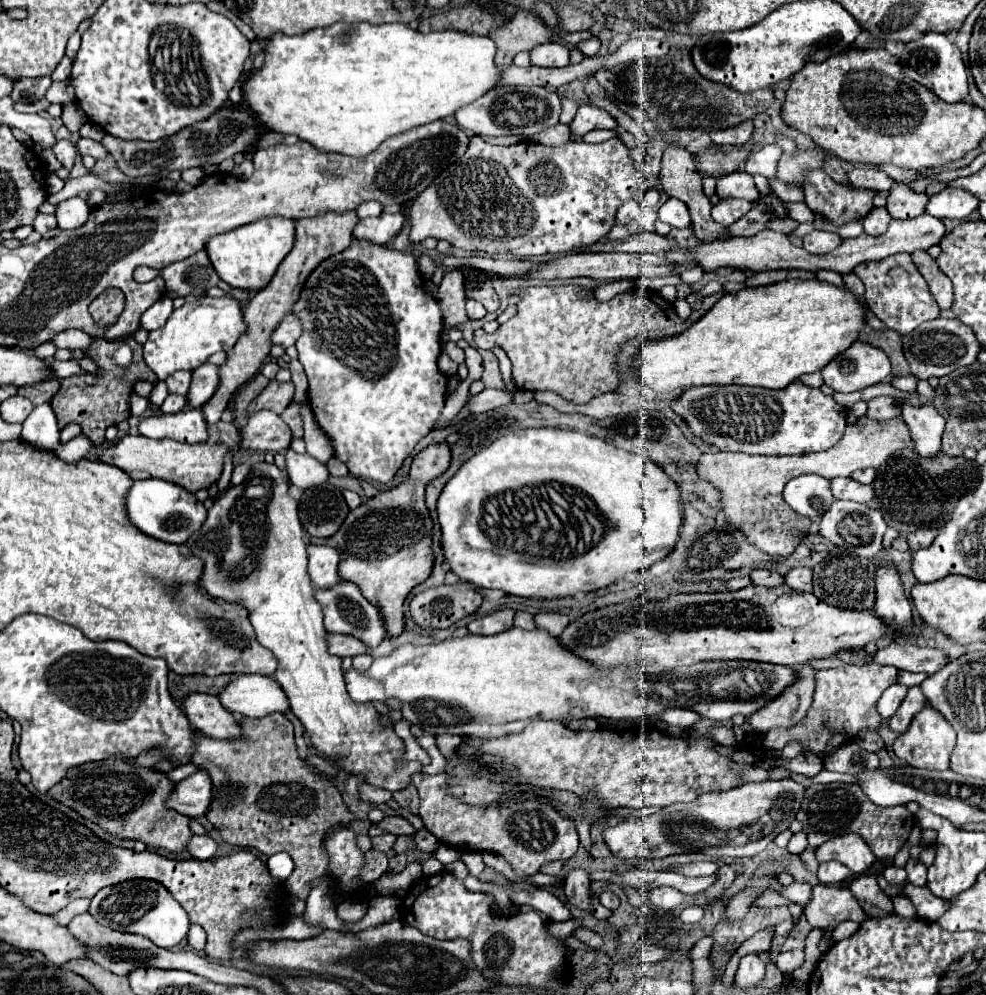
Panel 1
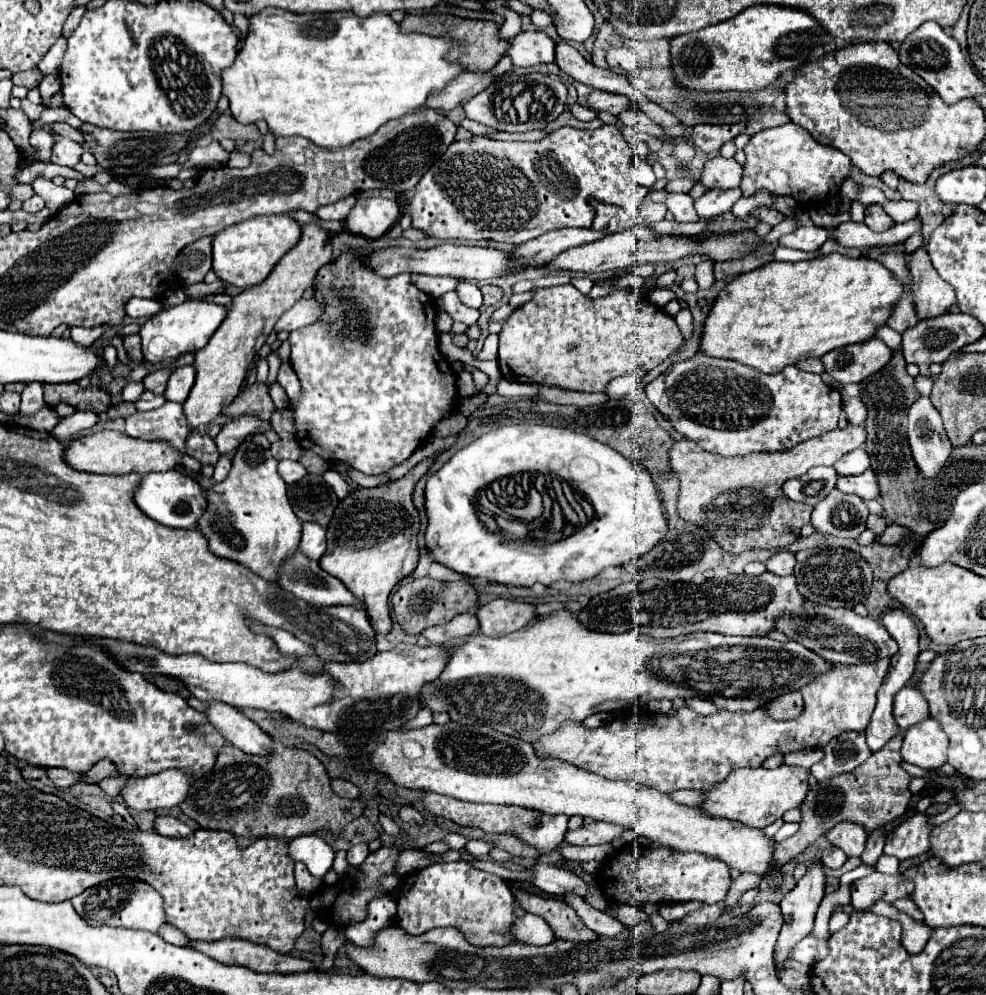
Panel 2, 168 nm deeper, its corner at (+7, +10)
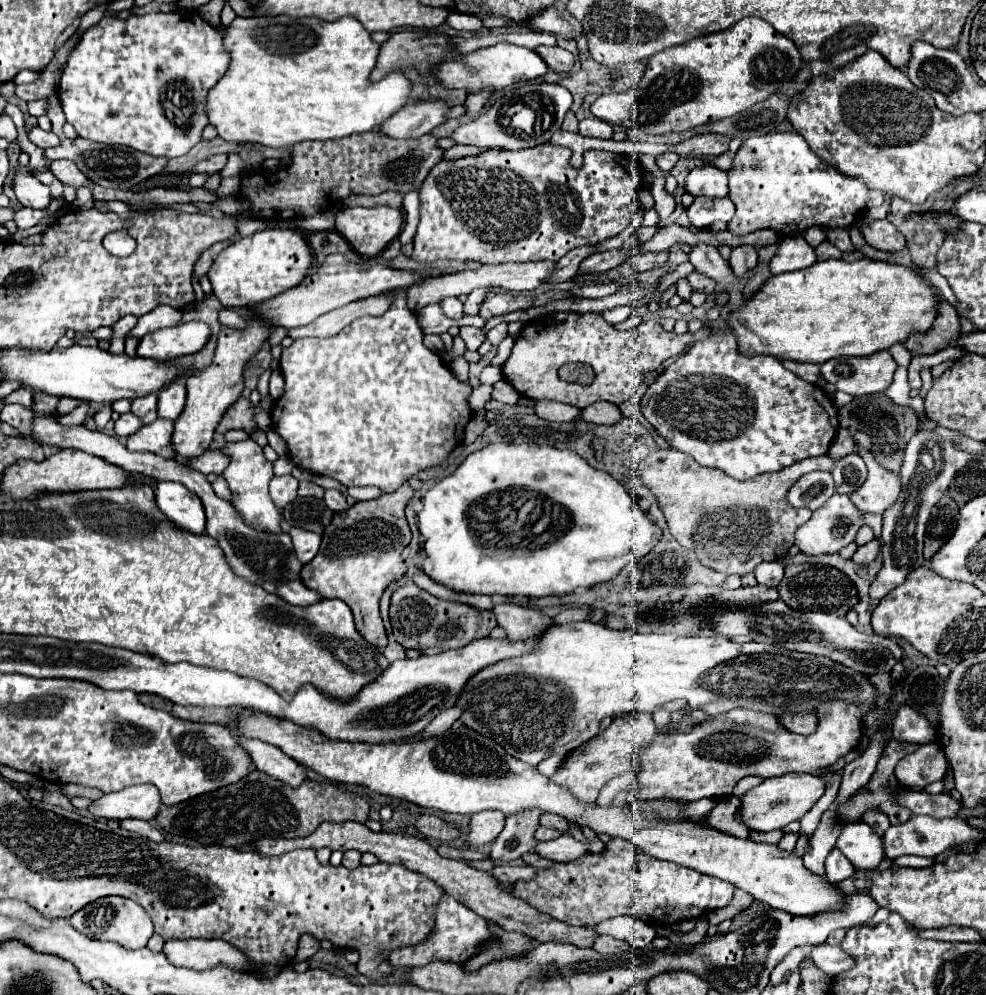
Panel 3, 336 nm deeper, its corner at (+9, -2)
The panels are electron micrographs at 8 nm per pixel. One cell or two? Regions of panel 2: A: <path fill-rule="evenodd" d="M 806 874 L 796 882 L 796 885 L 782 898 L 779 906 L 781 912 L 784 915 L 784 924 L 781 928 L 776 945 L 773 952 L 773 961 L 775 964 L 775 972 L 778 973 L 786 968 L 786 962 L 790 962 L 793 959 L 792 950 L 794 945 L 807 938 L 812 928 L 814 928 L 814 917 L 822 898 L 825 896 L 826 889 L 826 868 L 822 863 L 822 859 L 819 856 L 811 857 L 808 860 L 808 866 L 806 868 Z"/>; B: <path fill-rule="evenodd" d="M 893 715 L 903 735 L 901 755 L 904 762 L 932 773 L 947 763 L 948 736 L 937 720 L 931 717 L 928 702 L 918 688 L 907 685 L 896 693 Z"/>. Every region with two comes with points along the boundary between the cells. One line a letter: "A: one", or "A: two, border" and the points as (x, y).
A: one
B: two, border (930, 717), (922, 719), (902, 732)

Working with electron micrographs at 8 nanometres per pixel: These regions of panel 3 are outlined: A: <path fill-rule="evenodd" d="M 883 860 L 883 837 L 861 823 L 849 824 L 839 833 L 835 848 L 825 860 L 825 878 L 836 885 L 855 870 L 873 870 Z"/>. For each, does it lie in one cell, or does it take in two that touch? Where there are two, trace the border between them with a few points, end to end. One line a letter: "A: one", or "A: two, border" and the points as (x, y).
A: two, border (835, 848), (846, 858), (856, 869)

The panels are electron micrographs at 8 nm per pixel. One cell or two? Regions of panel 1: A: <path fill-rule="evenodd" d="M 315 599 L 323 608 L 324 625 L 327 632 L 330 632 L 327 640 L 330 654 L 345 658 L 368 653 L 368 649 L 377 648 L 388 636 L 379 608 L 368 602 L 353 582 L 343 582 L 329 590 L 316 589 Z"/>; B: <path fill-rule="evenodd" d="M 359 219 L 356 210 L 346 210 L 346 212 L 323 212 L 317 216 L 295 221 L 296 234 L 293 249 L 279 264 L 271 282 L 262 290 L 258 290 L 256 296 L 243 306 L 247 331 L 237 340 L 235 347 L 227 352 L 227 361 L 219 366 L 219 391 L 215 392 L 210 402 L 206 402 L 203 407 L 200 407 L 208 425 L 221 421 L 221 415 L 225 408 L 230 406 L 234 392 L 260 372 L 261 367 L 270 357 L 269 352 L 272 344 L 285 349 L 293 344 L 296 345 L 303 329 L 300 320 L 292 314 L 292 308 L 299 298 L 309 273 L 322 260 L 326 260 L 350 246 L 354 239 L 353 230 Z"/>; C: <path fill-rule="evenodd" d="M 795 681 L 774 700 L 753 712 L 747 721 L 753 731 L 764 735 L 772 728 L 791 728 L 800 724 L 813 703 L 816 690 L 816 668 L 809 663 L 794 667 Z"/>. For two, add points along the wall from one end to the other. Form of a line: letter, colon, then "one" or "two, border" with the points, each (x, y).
A: two, border (330, 633), (352, 635), (367, 649)
B: two, border (291, 313), (287, 313), (272, 330), (269, 336), (269, 340), (272, 343)
C: one

